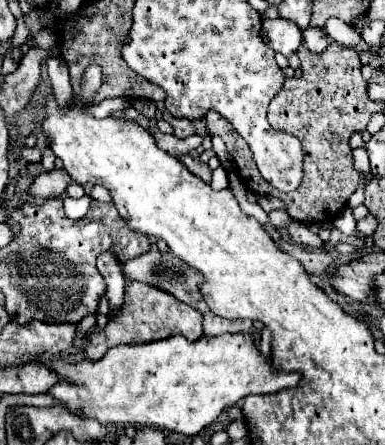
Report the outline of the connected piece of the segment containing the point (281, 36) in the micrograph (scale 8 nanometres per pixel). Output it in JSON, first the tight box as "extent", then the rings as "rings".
{"extent":[263,18,303,56],"rings":[[[263,18],[263,38],[265,42],[279,54],[283,56],[291,56],[297,52],[297,48],[303,44],[303,36],[301,36],[301,28],[297,28],[297,24],[293,24],[291,20],[271,20],[271,18]]]}

